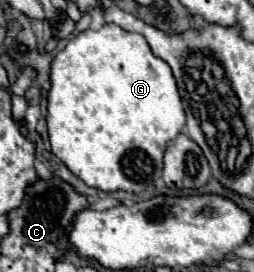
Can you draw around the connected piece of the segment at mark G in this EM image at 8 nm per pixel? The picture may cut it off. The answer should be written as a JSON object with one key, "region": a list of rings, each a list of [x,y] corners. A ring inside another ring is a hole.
{"region":[[[108,23],[98,31],[82,31],[52,61],[52,89],[48,93],[48,135],[52,153],[86,185],[106,193],[146,193],[162,189],[162,157],[168,143],[182,133],[186,113],[178,95],[176,79],[166,61],[152,55],[140,33],[124,31]]]}

